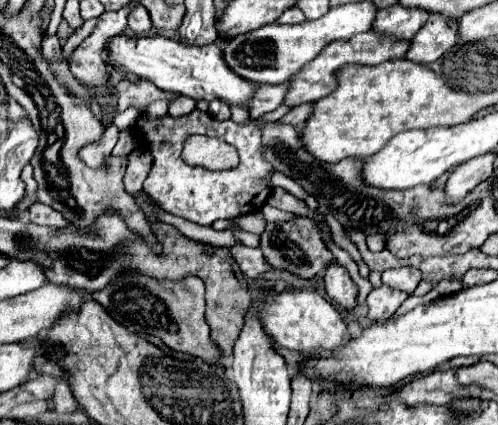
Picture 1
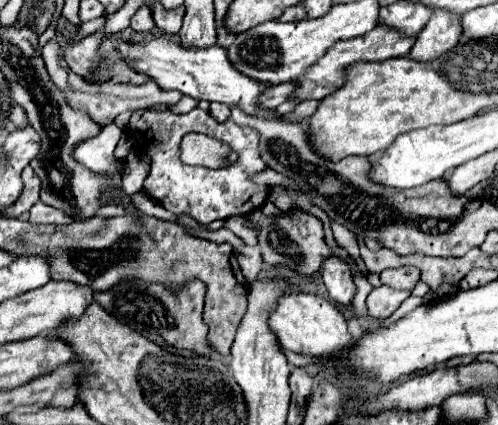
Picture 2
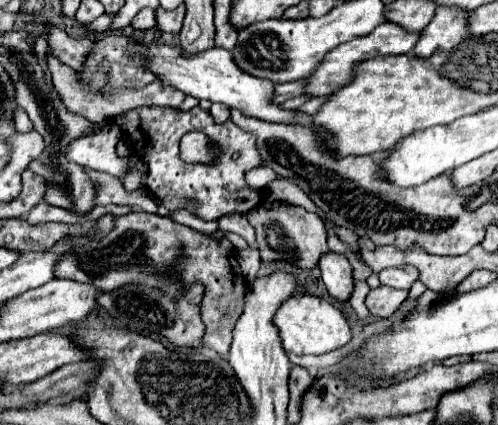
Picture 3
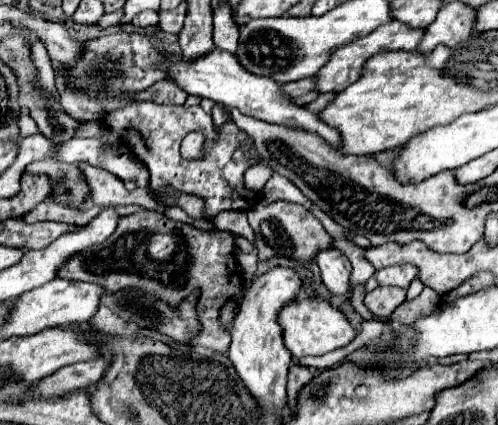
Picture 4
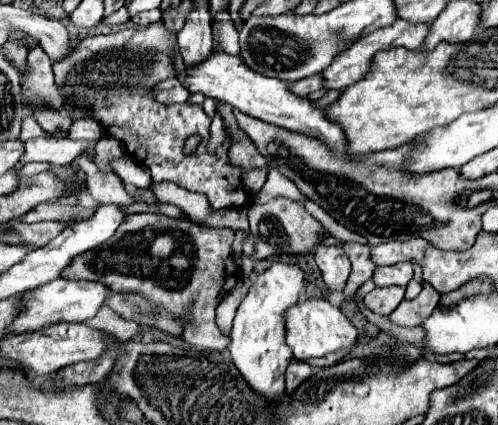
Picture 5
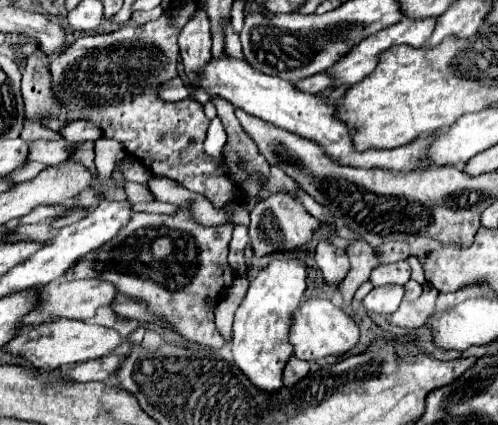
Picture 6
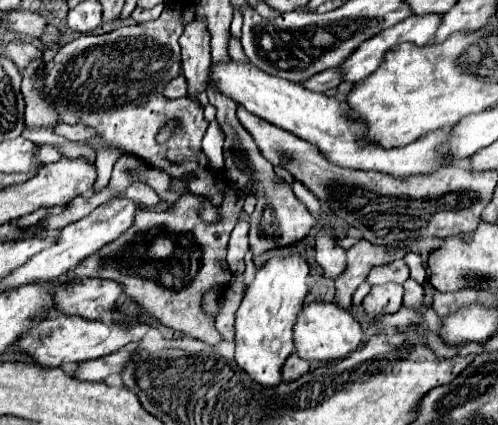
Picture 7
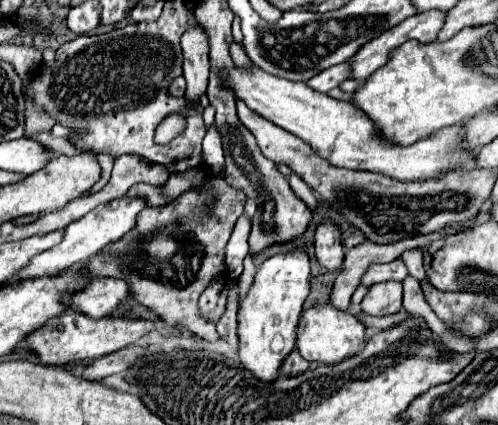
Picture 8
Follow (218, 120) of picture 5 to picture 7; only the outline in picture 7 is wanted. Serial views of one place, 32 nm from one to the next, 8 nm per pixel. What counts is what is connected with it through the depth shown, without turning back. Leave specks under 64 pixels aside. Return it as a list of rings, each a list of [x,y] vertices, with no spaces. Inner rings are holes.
[[[214,120],[214,122],[210,122],[210,126],[208,126],[208,132],[206,132],[204,142],[202,142],[202,148],[204,148],[204,154],[208,156],[208,160],[214,162],[214,166],[216,166],[218,170],[224,168],[222,144],[224,144],[224,134],[222,134],[220,124]]]

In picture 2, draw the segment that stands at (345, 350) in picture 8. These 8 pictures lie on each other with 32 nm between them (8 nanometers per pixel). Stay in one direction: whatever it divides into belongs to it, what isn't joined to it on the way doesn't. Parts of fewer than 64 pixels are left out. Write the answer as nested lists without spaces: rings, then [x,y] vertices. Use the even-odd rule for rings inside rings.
[[[288,292],[278,302],[276,308],[270,312],[268,324],[272,332],[276,334],[282,348],[298,352],[298,354],[310,354],[310,356],[322,356],[334,350],[342,350],[352,340],[344,316],[336,310],[334,304],[324,300],[318,294],[308,292]]]

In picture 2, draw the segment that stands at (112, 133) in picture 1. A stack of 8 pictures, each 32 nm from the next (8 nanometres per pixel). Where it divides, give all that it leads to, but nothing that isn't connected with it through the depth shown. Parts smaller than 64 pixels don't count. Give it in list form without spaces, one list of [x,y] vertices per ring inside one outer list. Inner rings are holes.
[[[108,124],[94,140],[78,144],[74,148],[74,158],[94,172],[114,172],[116,170],[114,146],[118,144],[120,136],[122,130],[116,124]]]

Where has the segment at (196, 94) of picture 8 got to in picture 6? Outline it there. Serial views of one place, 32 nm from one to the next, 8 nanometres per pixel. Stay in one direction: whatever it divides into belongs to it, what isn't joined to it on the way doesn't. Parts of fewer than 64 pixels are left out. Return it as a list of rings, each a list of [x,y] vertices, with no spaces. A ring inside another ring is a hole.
[[[196,10],[190,18],[190,22],[180,30],[178,36],[180,56],[184,62],[184,72],[190,78],[200,72],[210,60],[210,46],[212,46],[212,34],[208,28],[208,16],[204,16],[204,10]]]

